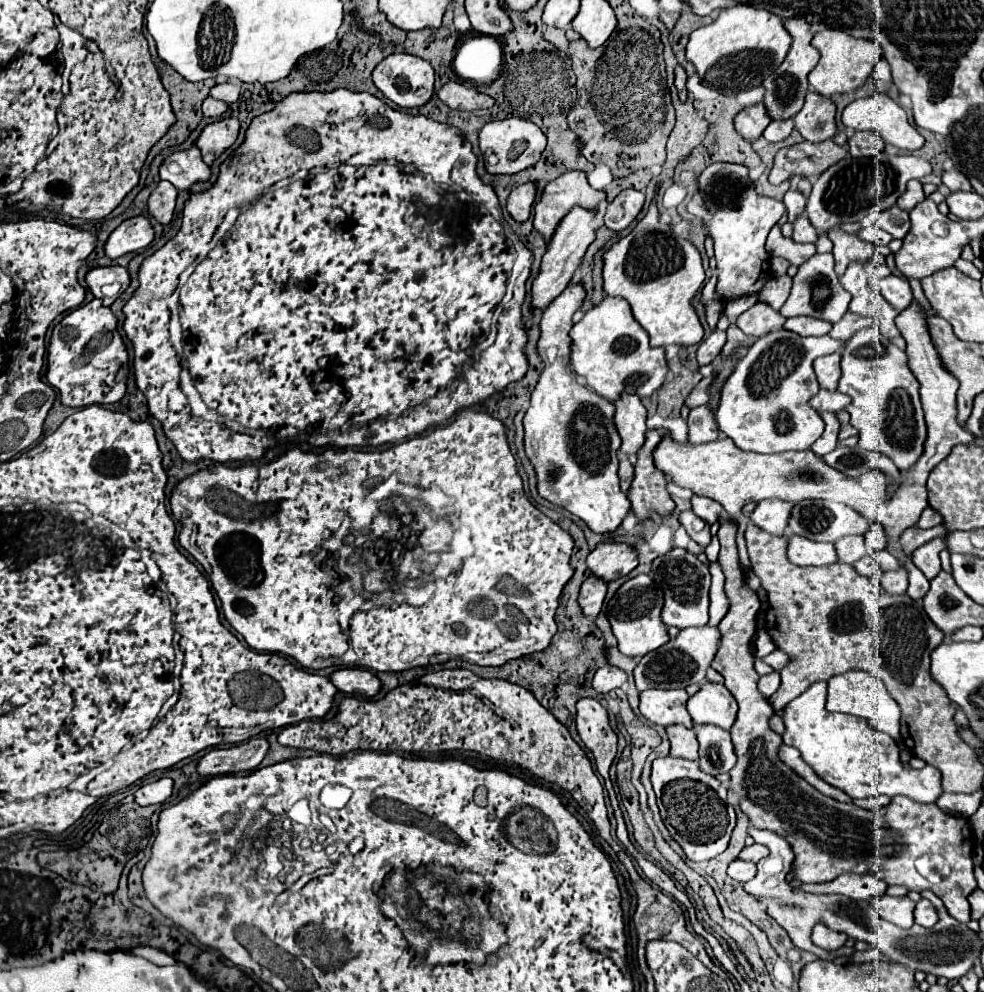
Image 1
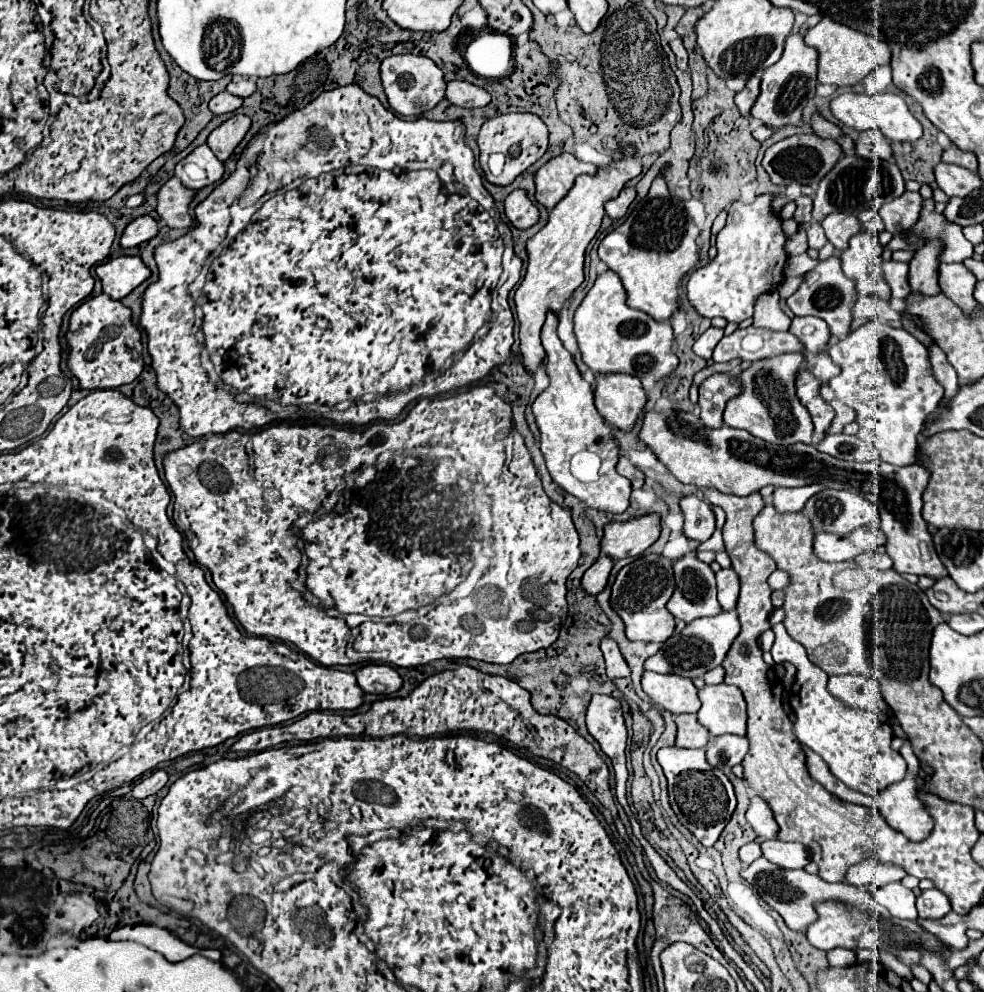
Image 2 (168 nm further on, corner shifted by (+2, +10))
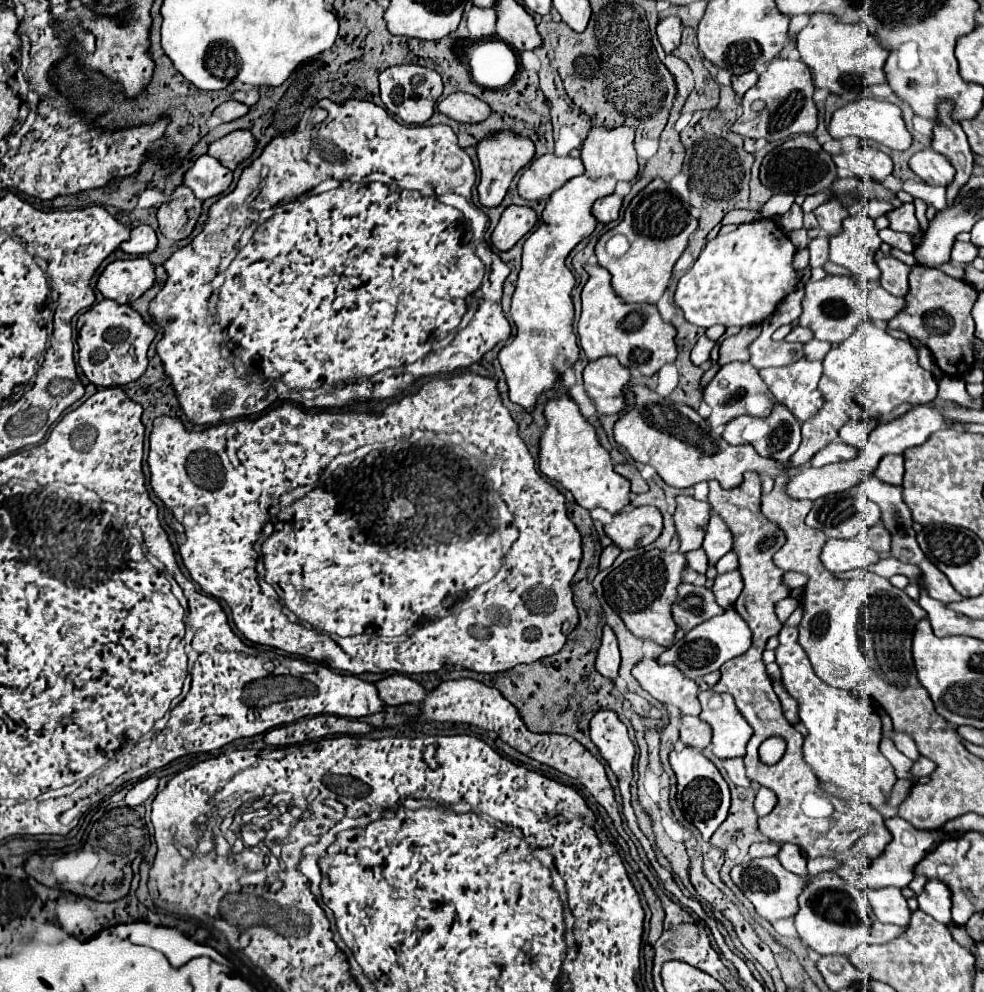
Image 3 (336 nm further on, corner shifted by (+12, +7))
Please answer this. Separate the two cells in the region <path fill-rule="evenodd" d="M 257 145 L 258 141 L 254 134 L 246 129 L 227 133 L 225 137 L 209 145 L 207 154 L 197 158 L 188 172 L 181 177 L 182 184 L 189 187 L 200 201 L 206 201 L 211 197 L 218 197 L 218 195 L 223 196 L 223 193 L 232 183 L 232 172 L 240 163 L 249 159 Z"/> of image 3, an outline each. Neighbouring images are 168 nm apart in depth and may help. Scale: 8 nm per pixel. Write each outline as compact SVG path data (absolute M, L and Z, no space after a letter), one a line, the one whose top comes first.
M246 129L235 130L209 145L207 154L234 171L240 163L249 159L257 145L253 133Z
M204 154L199 156L181 177L181 182L189 187L200 201L206 201L211 197L223 196L232 183L232 172L211 155Z

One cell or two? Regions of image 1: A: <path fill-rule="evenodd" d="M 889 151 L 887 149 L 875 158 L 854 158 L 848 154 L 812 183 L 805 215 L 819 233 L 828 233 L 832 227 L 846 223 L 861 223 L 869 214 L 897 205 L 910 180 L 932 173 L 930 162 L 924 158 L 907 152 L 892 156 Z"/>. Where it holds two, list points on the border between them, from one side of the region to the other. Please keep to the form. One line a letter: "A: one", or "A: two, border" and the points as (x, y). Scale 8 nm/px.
A: one

